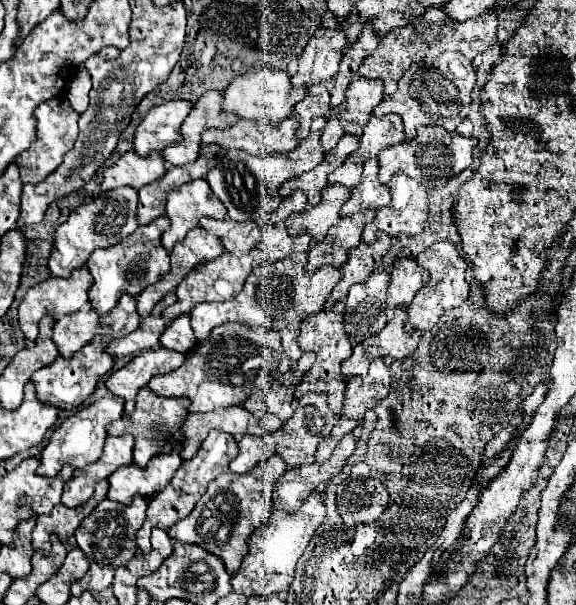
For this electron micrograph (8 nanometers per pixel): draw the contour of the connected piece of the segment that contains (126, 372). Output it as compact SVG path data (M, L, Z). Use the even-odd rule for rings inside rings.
M166 347L150 349L150 351L136 355L126 367L114 371L108 377L106 387L114 395L120 395L126 399L124 413L130 415L134 413L134 407L136 407L136 393L148 385L150 377L158 373L170 373L178 369L184 361L186 361L186 355L174 349L166 349Z

